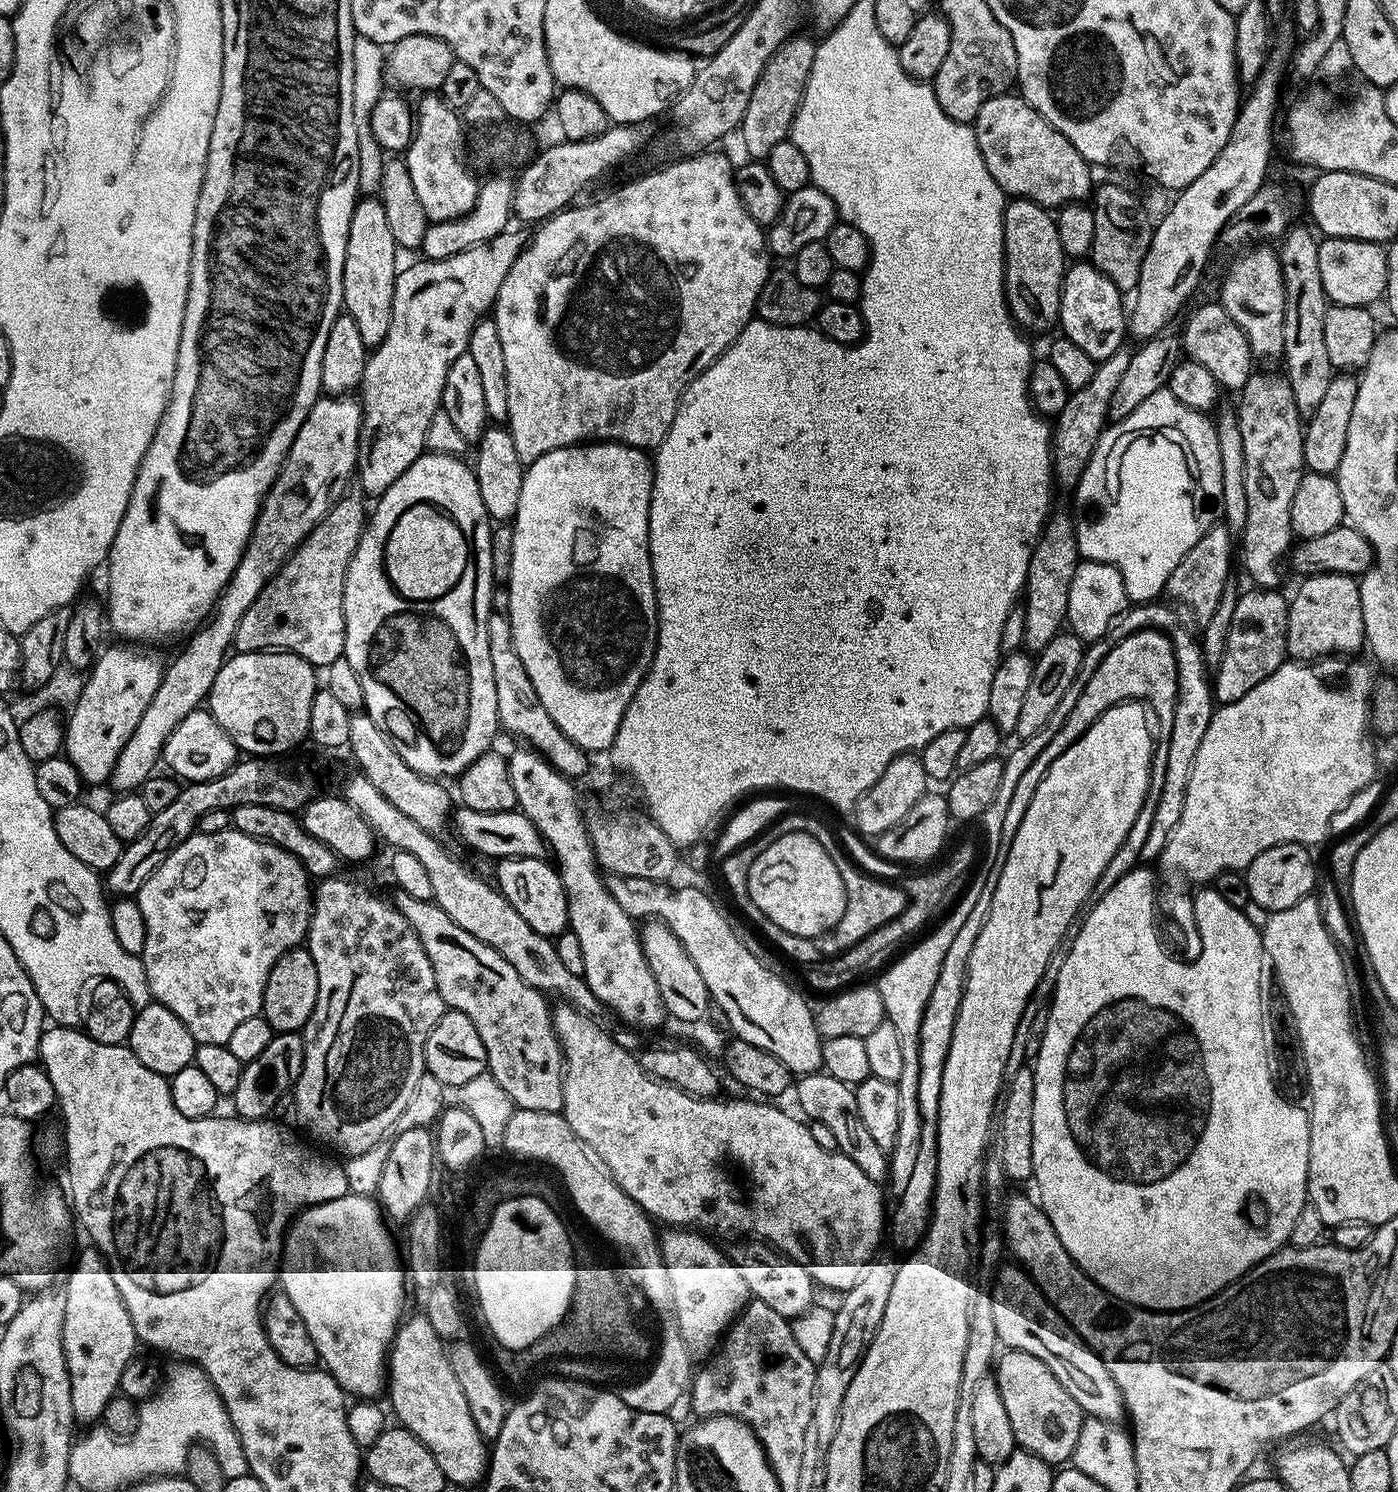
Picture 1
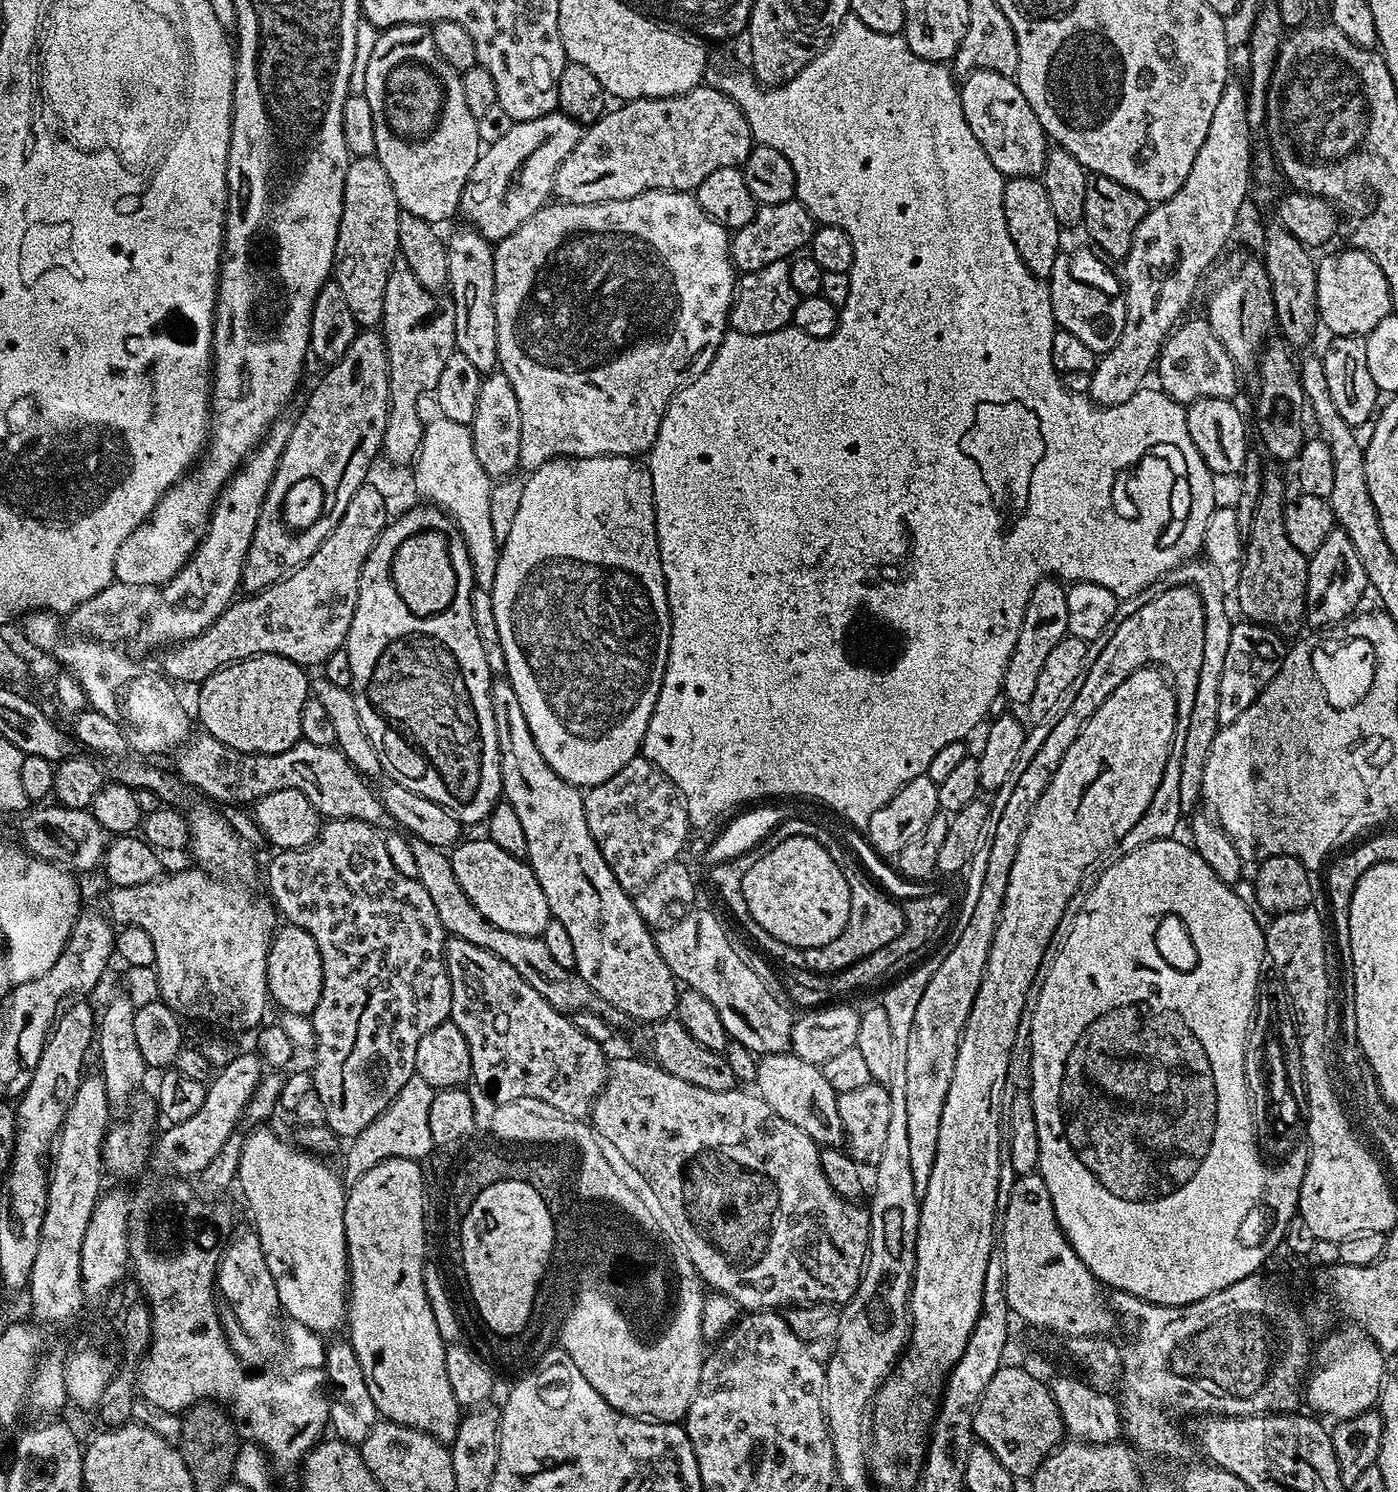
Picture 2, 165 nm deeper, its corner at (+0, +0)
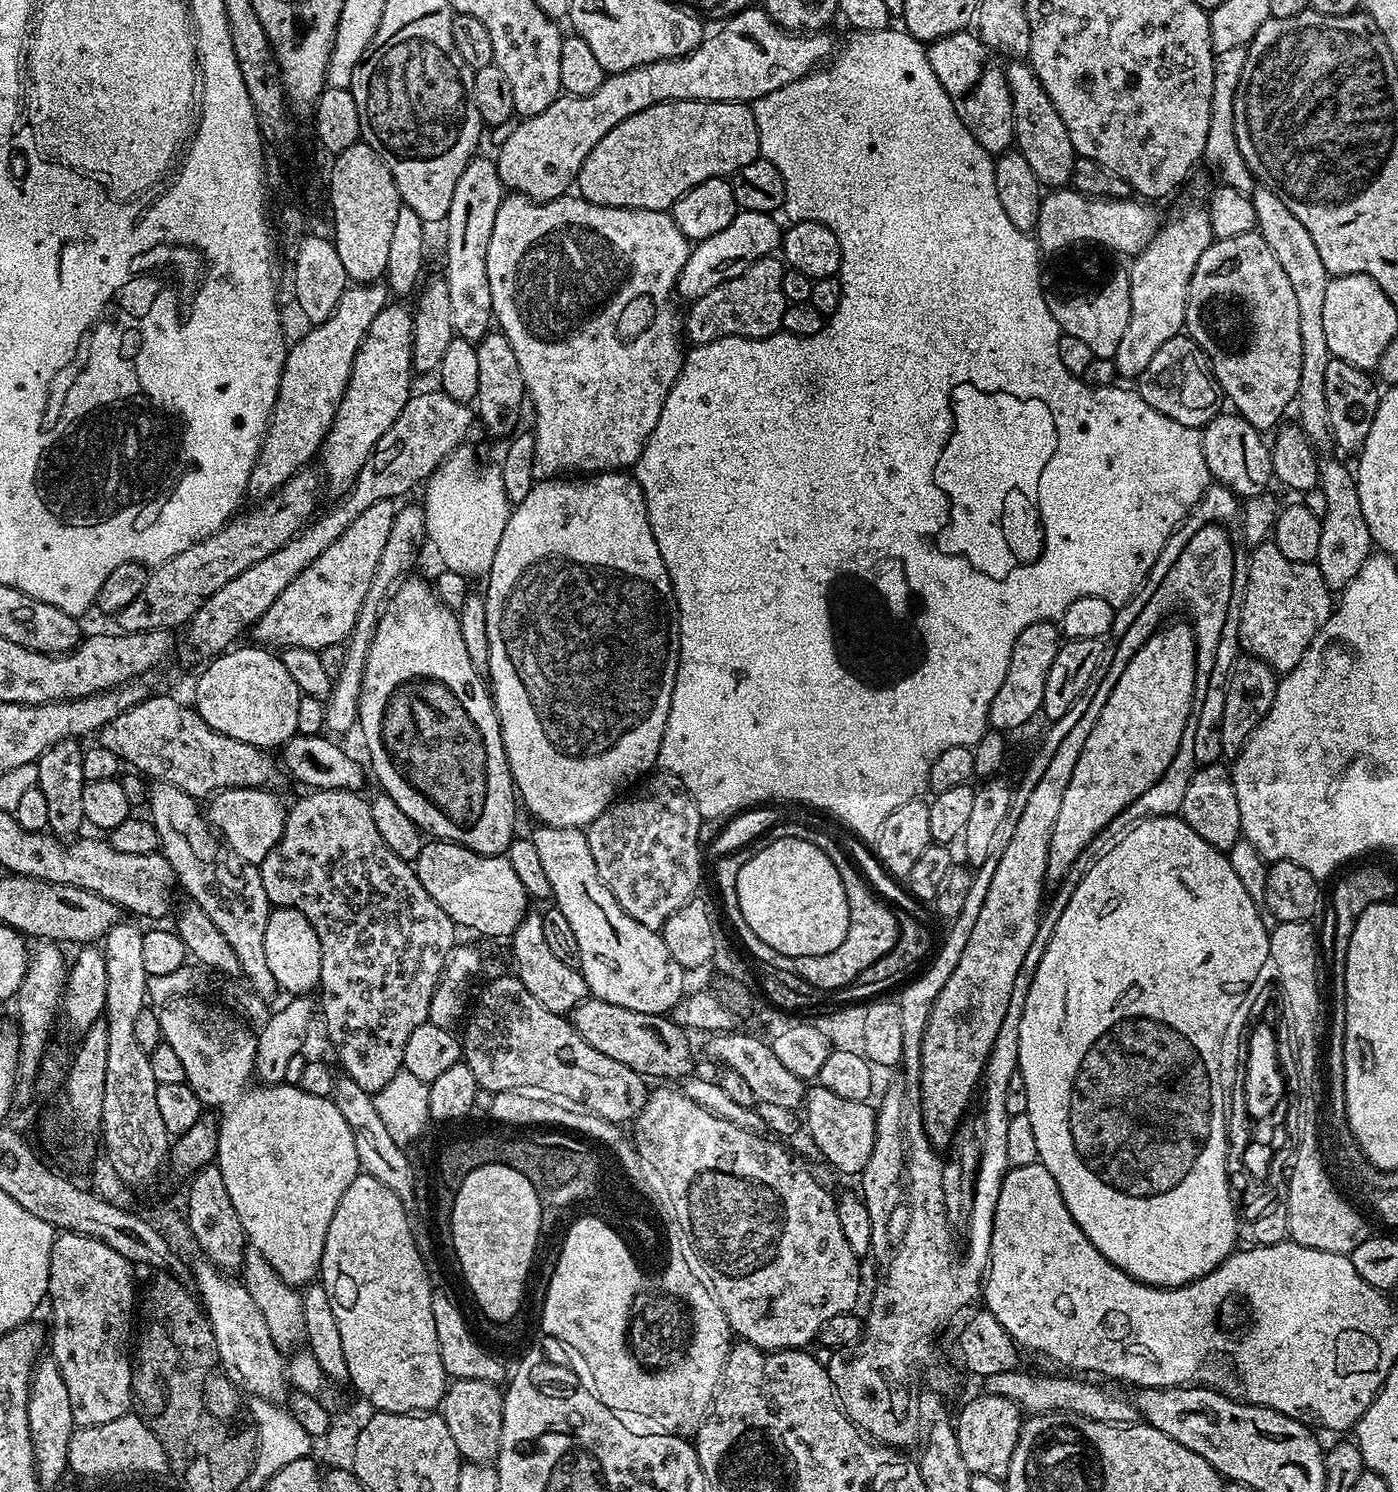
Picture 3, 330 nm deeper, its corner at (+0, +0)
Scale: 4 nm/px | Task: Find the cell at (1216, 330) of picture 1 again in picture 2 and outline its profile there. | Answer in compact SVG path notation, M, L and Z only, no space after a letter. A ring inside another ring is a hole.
M1207 319L1188 320L1176 325L1160 345L1160 356L1155 362L1155 375L1160 375L1159 387L1179 404L1193 404L1202 398L1232 400L1240 384L1236 381L1238 369L1226 352L1225 346L1215 336Z

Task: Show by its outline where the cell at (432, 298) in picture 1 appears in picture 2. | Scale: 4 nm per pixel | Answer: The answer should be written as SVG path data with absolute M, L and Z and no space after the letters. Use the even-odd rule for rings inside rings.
M402 259L392 261L392 273L386 282L386 302L382 321L384 345L388 351L388 421L384 431L382 445L383 459L389 464L411 465L420 451L425 421L420 420L420 399L424 395L435 393L438 378L442 374L442 366L446 366L446 358L456 351L454 338L454 306L448 294L437 294L426 290L414 278L410 266Z

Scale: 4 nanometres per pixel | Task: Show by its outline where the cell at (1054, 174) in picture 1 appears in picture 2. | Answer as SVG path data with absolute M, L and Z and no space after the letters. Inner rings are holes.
M982 70L967 73L963 80L958 88L962 114L966 118L966 126L970 126L982 150L986 150L986 158L994 162L994 166L1005 178L1039 177L1044 171L1050 141L1042 122L1038 122L1038 114L1034 114L1034 110L1026 102L1026 94L1022 94L1015 79L990 70Z

